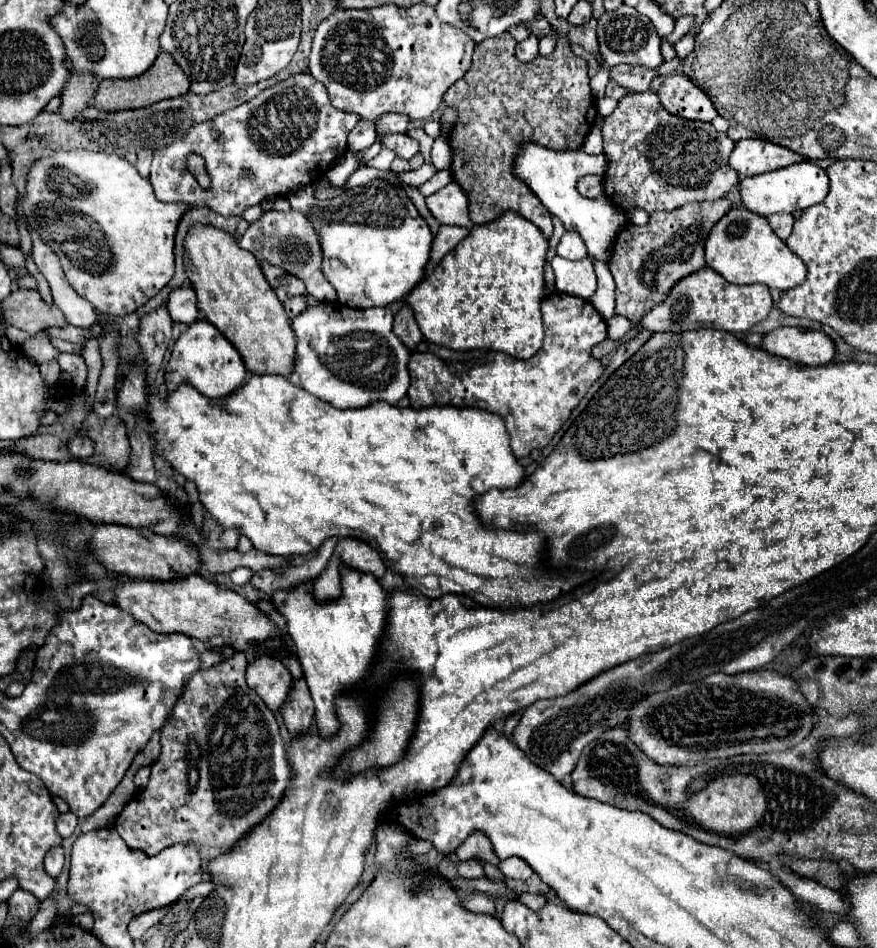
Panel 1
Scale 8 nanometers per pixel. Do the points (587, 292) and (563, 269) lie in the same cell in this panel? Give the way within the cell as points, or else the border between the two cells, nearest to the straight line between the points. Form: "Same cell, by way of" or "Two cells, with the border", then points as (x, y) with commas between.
Same cell, by way of (573, 282)

